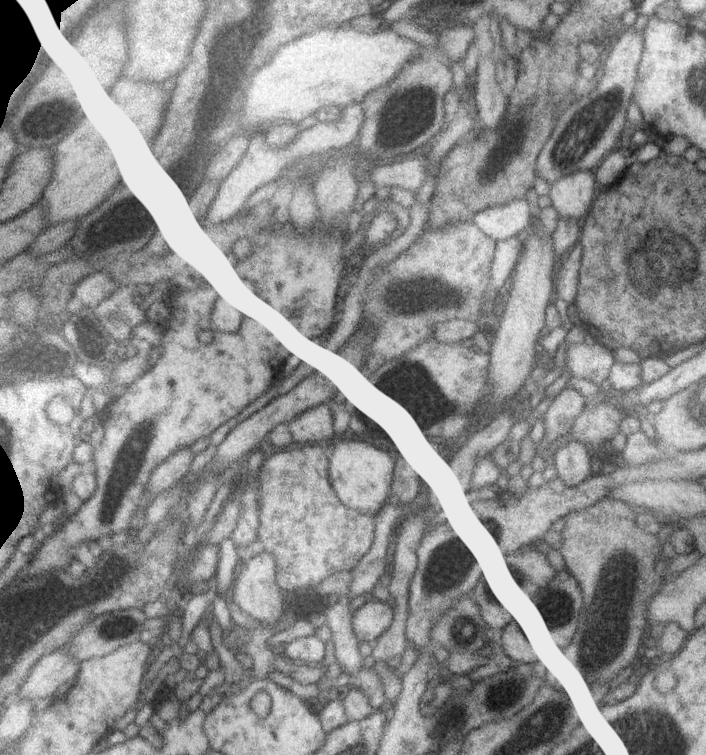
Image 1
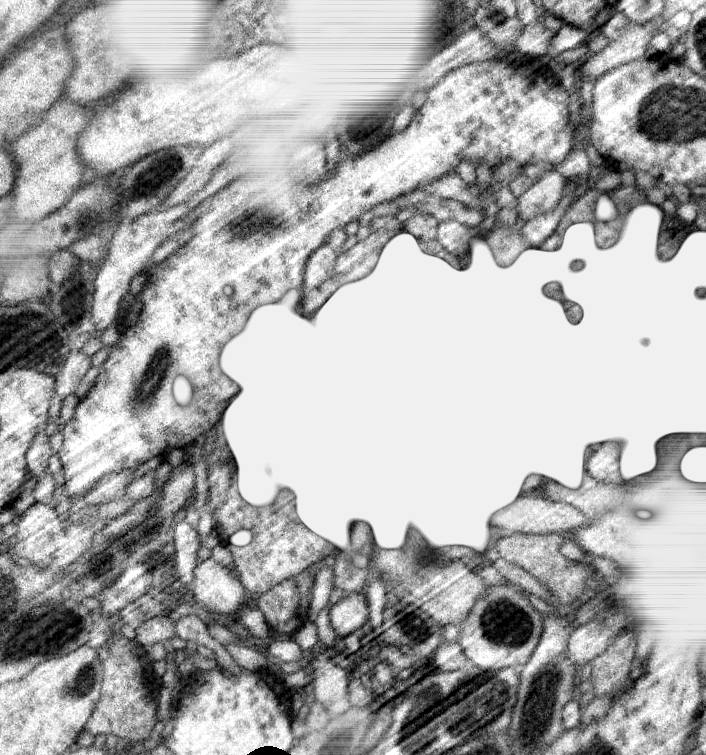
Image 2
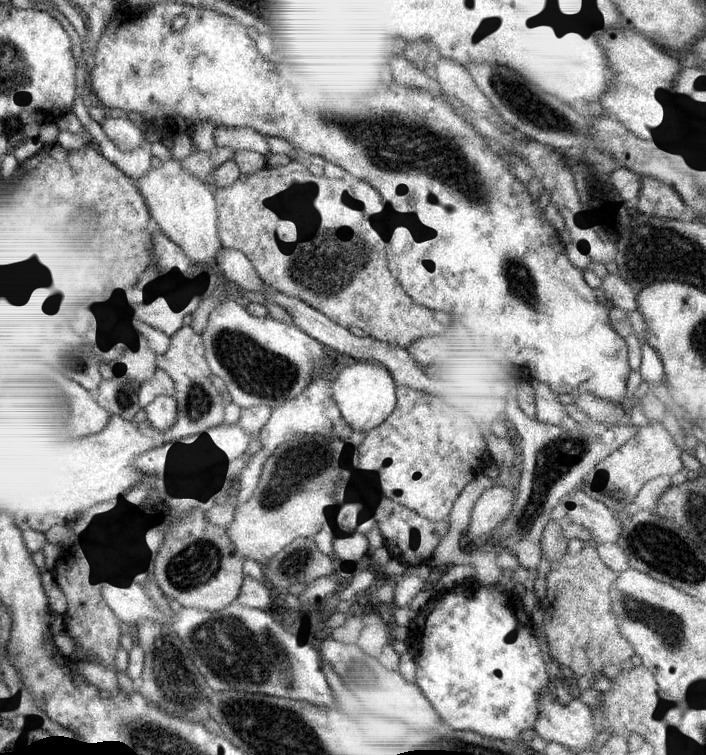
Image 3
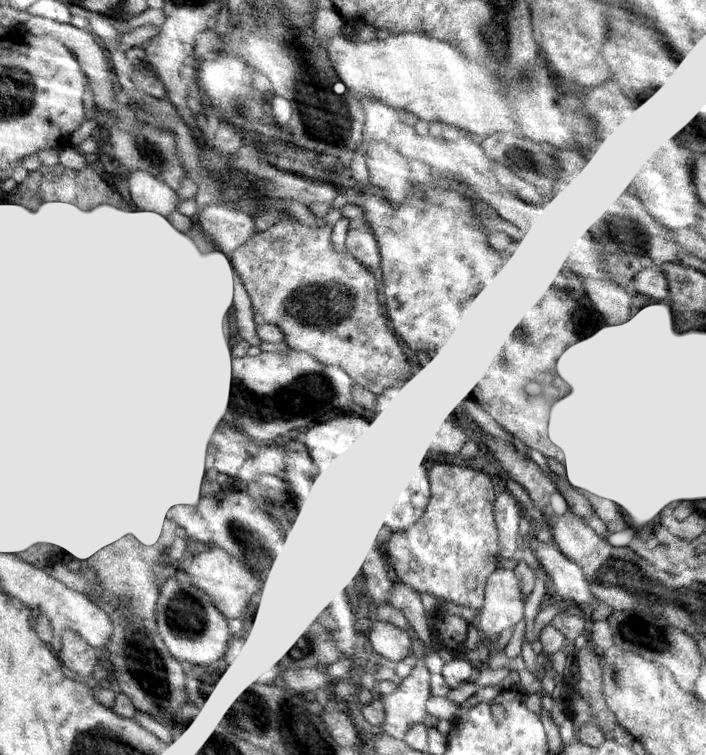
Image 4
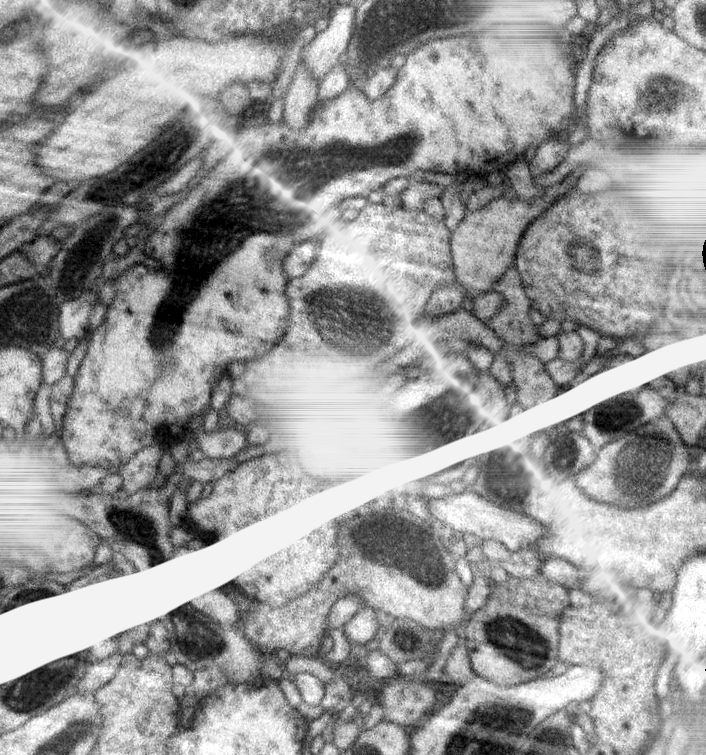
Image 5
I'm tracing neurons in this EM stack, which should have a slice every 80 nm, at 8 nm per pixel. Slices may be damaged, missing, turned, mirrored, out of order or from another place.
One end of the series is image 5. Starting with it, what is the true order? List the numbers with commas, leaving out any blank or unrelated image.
5, 3, 2, 4, 1

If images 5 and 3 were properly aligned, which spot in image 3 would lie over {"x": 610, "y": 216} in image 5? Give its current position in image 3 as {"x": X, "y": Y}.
{"x": 57, "y": 182}

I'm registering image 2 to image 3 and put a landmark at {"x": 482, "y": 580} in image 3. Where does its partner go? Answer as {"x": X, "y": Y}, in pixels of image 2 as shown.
{"x": 219, "y": 653}

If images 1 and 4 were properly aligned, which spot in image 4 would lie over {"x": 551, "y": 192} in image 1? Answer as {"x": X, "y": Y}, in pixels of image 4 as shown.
{"x": 177, "y": 202}

